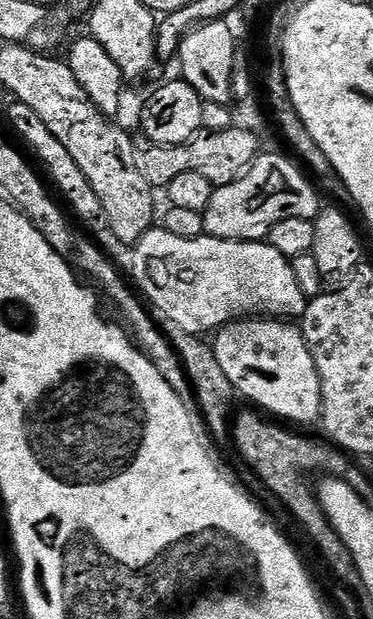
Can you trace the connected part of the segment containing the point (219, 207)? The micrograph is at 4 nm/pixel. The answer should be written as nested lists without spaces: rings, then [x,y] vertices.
[[[267,153],[257,157],[256,164],[242,179],[213,188],[210,203],[203,212],[207,236],[231,241],[262,241],[284,219],[316,220],[322,202],[315,187],[300,174],[301,166],[295,160],[287,161],[276,153]]]

